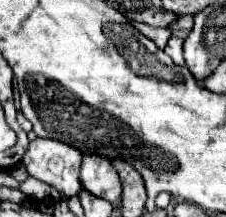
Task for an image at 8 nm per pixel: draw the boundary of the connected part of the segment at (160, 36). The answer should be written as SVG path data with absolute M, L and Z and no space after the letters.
M131 21L135 27L137 27L137 31L141 31L145 37L149 37L151 41L155 41L161 49L167 45L167 39L171 37L171 31L169 29L157 29L157 27L149 27L149 25L145 25L145 23L135 23L135 21Z

